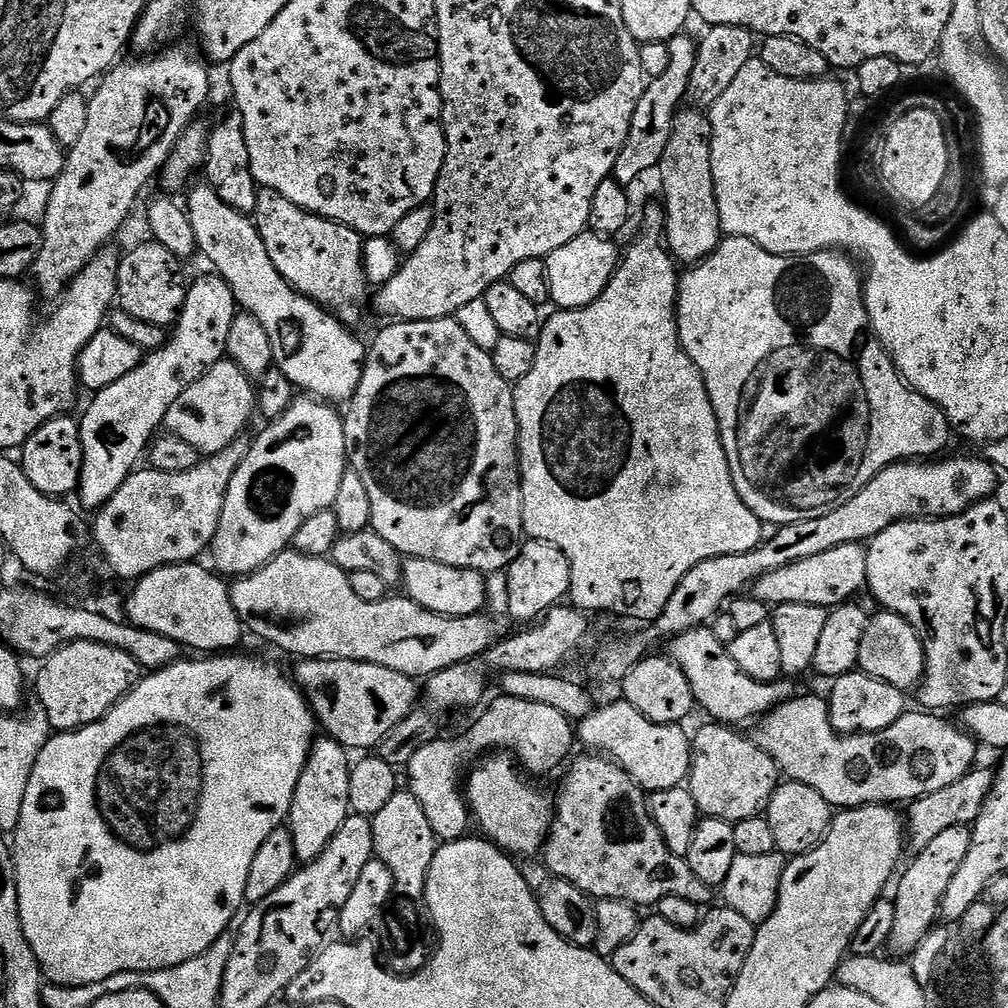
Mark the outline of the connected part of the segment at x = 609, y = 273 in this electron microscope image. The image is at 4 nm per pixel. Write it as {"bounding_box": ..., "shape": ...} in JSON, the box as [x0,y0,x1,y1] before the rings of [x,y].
{"bounding_box":[544,230,622,309],"shape":[[[585,230],[566,242],[566,246],[547,256],[544,265],[550,286],[550,300],[553,305],[556,303],[557,309],[585,308],[603,294],[622,259],[621,249],[616,249],[616,243],[615,239]]]}

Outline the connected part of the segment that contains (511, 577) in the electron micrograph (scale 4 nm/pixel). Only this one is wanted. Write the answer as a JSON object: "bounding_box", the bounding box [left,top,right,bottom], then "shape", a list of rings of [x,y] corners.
{"bounding_box":[506,540,570,622],"shape":[[[528,540],[520,547],[518,558],[506,570],[508,589],[510,590],[510,606],[508,616],[524,622],[536,622],[551,608],[557,607],[560,600],[569,595],[570,562],[566,562],[566,554],[558,550],[558,546],[547,544],[541,540]]]}

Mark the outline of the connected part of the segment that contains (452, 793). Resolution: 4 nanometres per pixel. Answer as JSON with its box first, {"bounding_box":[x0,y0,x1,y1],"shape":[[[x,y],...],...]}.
{"bounding_box":[407,694,573,841],"shape":[[[503,694],[497,696],[497,700],[457,740],[431,740],[408,759],[407,787],[414,798],[418,798],[422,814],[426,814],[430,821],[430,830],[434,830],[437,841],[465,839],[468,820],[470,824],[470,809],[462,791],[462,773],[485,754],[497,750],[511,754],[525,773],[533,772],[536,776],[554,771],[564,759],[567,761],[573,755],[573,721],[558,714],[558,710],[550,706],[538,706],[538,702],[522,702],[522,698],[510,698]]]}

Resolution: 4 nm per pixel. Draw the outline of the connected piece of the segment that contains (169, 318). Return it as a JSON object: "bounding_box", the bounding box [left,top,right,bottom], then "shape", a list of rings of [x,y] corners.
{"bounding_box":[116,242,186,329],"shape":[[[155,242],[140,244],[120,256],[120,269],[116,275],[116,294],[119,307],[126,314],[134,314],[142,322],[167,329],[175,325],[184,305],[186,280],[180,277],[181,261],[166,246]]]}

